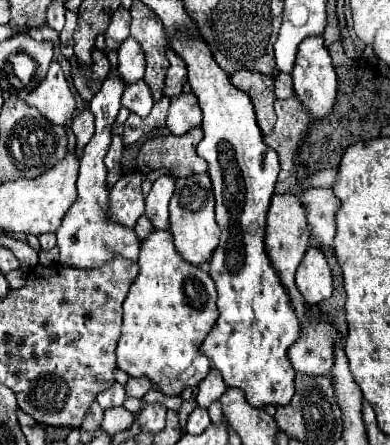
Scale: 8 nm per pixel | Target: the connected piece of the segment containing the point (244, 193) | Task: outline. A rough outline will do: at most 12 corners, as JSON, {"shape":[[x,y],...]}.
{"shape":[[168,31],[204,115],[220,317],[202,353],[288,405],[300,321],[264,247],[280,173],[202,35]]}

